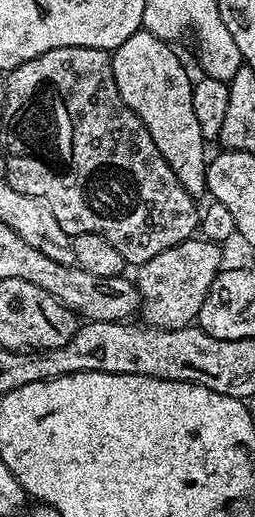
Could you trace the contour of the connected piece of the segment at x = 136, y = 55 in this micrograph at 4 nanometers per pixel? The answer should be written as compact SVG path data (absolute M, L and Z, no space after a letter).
M140 31L129 35L121 47L117 47L111 53L111 66L113 67L113 79L117 83L117 91L121 99L132 111L139 116L141 123L149 131L153 143L157 143L157 151L165 155L165 163L173 167L173 175L177 175L177 183L185 187L187 194L193 198L202 198L207 190L207 167L209 153L206 153L205 142L201 135L201 126L197 124L197 118L193 112L193 77L187 74L183 61L174 53L172 46L166 41L157 39L152 33Z

